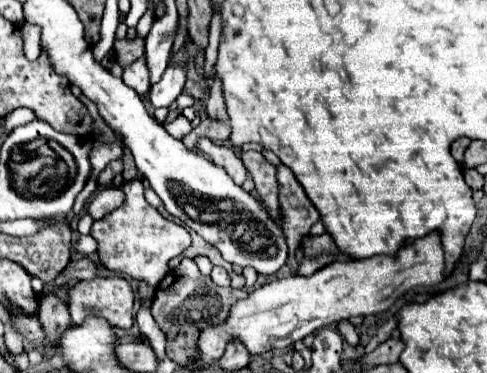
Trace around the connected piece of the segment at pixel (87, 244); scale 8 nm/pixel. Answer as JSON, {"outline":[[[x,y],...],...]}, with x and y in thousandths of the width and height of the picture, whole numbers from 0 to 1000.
{"outline":[[[158,633],[158,654],[154,654],[154,681],[166,681],[166,686],[187,686],[195,681],[199,670],[199,649],[191,633]]]}

